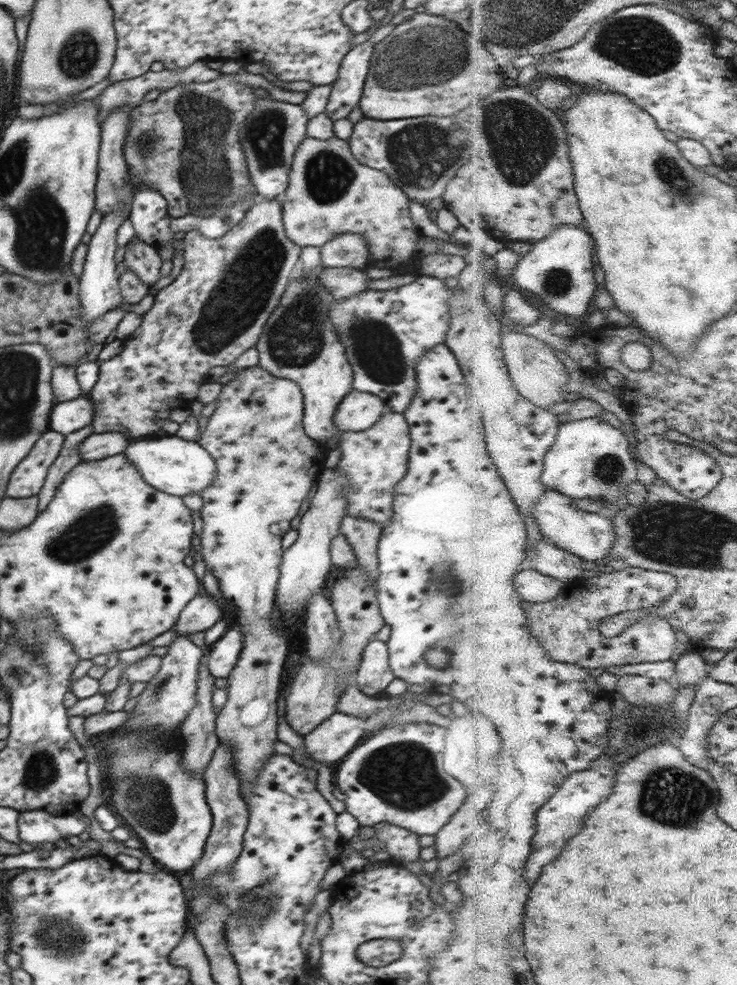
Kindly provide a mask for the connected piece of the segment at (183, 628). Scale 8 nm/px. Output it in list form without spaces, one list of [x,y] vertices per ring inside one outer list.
[[[206,594],[194,596],[182,609],[176,623],[174,632],[180,634],[191,634],[207,631],[212,628],[223,616],[223,607],[214,597]]]

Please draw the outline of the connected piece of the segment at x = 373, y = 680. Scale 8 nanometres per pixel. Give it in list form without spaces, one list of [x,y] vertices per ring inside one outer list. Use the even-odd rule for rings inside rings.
[[[374,638],[362,653],[354,683],[364,694],[374,696],[384,692],[390,681],[394,679],[387,643]]]

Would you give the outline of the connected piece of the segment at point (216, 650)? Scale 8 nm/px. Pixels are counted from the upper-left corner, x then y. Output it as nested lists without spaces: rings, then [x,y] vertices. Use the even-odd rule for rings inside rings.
[[[236,626],[220,637],[218,642],[214,642],[206,652],[208,657],[207,666],[214,678],[228,678],[230,671],[234,669],[242,651],[244,634],[242,628]]]

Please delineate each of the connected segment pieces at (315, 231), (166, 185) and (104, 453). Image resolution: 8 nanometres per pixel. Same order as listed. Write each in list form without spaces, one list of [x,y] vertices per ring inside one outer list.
[[[336,136],[328,140],[306,137],[296,148],[288,174],[288,188],[281,199],[285,234],[298,247],[322,247],[334,237],[351,233],[359,235],[367,245],[370,267],[396,270],[392,276],[402,276],[416,256],[415,248],[422,238],[410,216],[410,199],[398,188],[387,174],[360,164],[352,154],[348,141]]]
[[[222,73],[214,80],[182,83],[161,91],[155,100],[144,100],[133,108],[124,142],[124,158],[136,189],[146,184],[150,190],[160,192],[167,200],[168,214],[176,219],[191,213],[194,217],[214,217],[218,210],[232,208],[234,204],[244,204],[246,211],[254,206],[260,197],[251,182],[238,138],[238,130],[256,106],[258,96],[254,92],[254,87],[238,82],[234,74]]]
[[[92,432],[82,441],[78,452],[81,462],[94,462],[123,453],[128,443],[130,439],[122,432],[102,432],[102,434]]]

